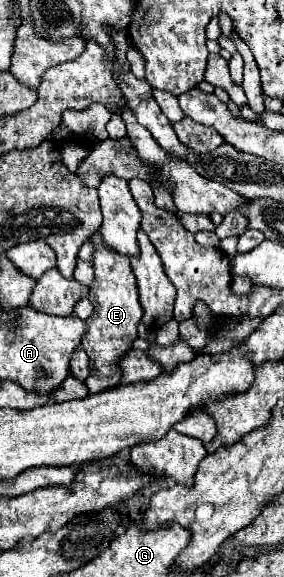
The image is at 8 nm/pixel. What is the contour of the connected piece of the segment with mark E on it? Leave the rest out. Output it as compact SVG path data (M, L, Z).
M94 232L90 236L90 242L96 244L96 252L92 254L94 282L90 284L90 296L88 296L88 300L94 306L94 312L86 320L86 334L82 338L82 348L86 350L92 368L86 386L90 394L98 394L112 386L118 386L120 382L118 360L124 356L124 352L132 348L132 340L138 336L136 326L142 318L142 308L138 302L136 278L132 276L130 260L126 256L120 256L120 252L112 252L112 248L104 248L104 244L100 244L100 232Z

